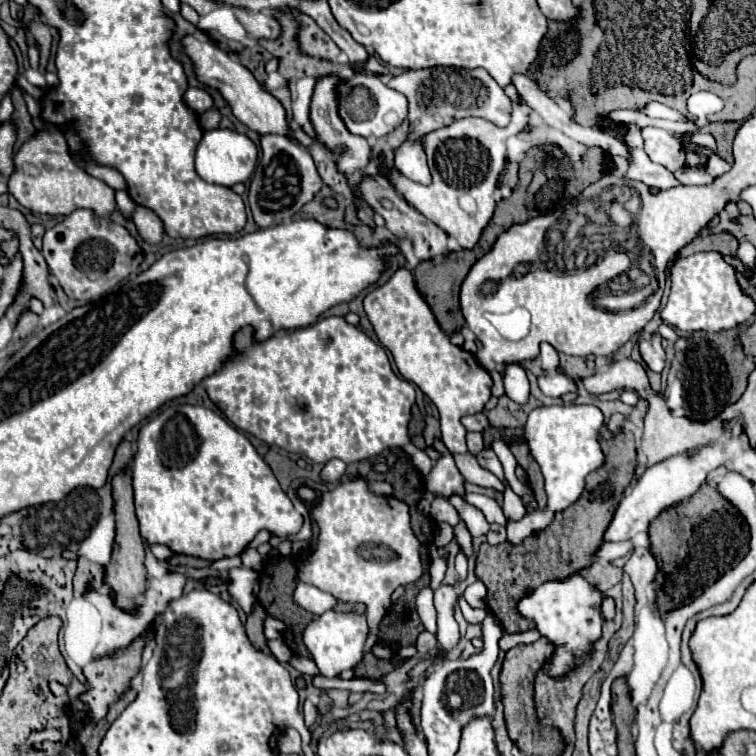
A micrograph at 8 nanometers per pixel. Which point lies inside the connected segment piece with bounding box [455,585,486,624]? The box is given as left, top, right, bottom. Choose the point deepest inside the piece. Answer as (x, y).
(473, 615)

